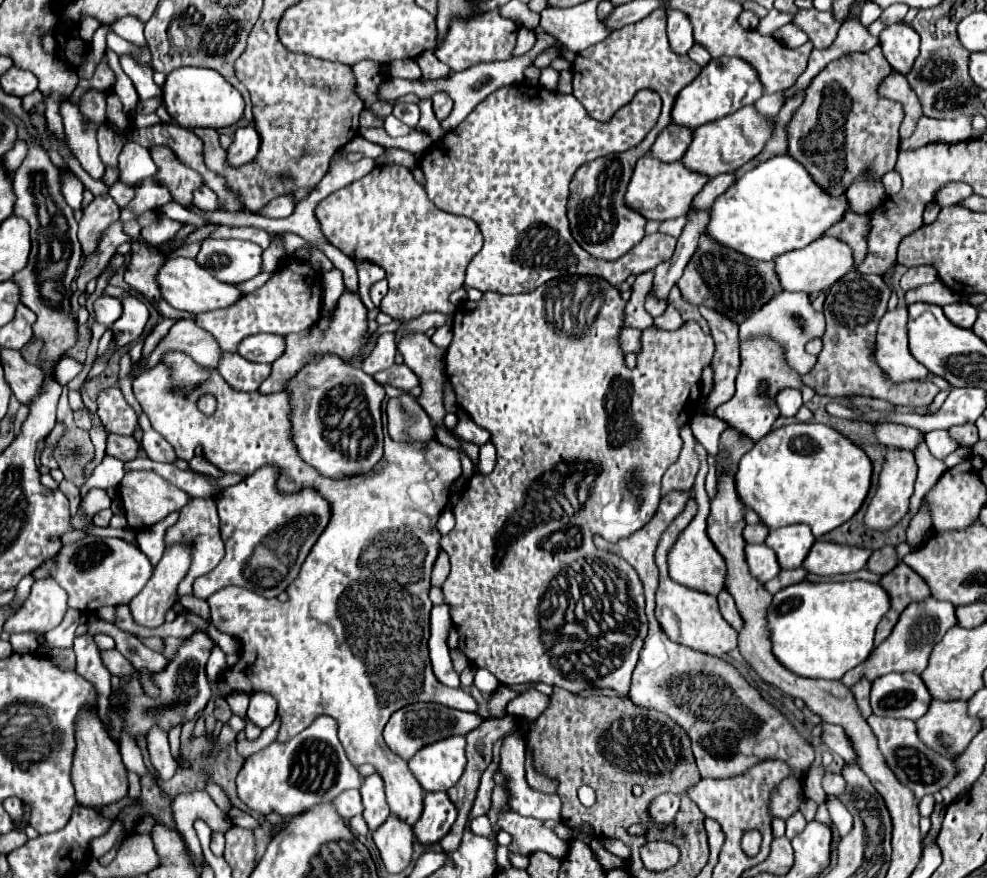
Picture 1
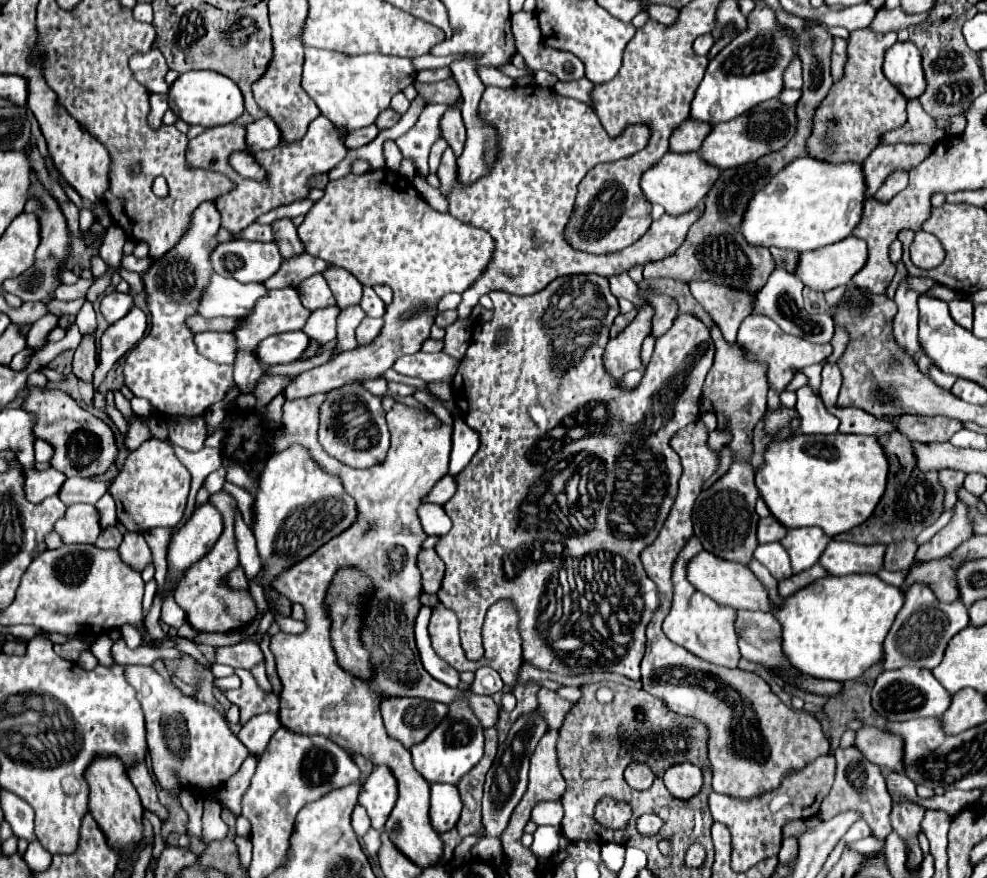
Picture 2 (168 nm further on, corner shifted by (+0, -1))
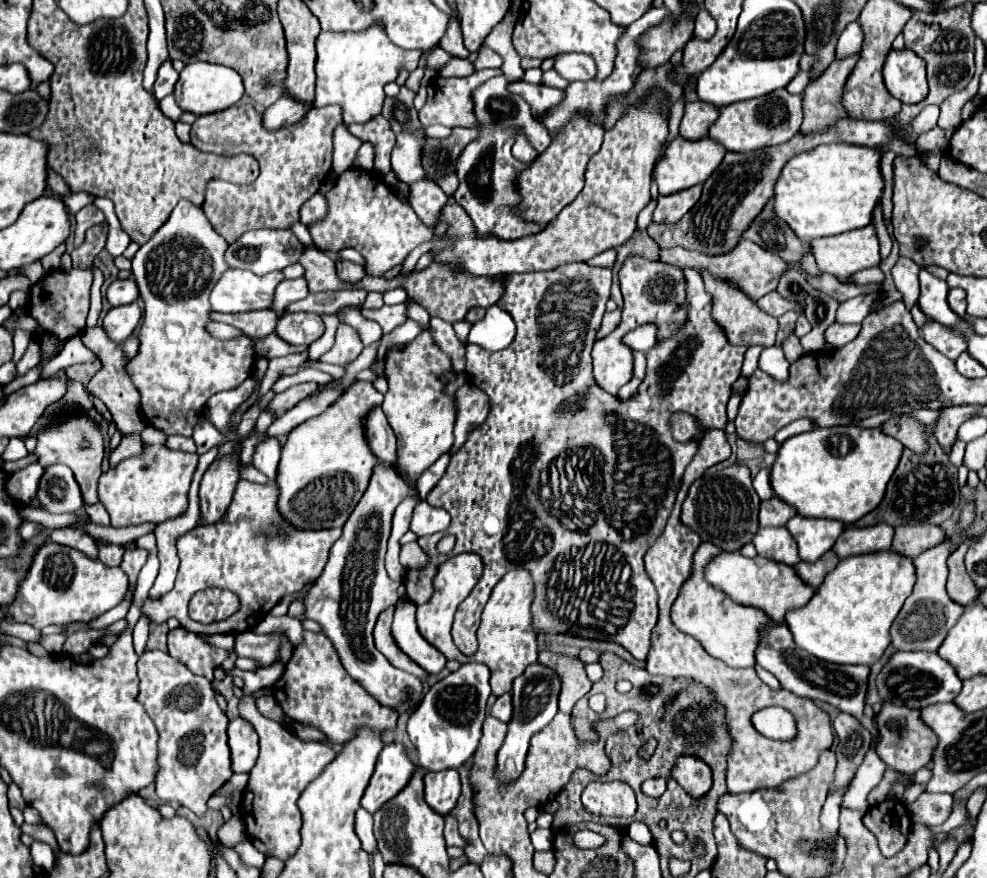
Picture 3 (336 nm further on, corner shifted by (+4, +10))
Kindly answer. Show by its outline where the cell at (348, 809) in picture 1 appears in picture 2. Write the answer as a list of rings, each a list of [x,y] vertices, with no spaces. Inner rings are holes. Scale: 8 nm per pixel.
[[[356,805],[354,813],[352,813],[352,827],[354,827],[354,831],[356,831],[356,835],[358,835],[360,839],[362,839],[362,837],[366,835],[366,831],[370,829],[370,819],[368,819],[364,807],[360,807],[360,805]]]

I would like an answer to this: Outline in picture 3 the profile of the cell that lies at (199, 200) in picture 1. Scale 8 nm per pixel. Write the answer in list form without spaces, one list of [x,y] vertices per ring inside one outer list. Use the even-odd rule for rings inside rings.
[[[180,200],[166,224],[146,244],[142,244],[132,258],[132,274],[138,284],[140,298],[144,300],[144,322],[138,332],[140,348],[132,358],[132,364],[128,364],[128,372],[132,372],[132,384],[136,384],[136,390],[140,392],[140,404],[146,422],[154,428],[160,428],[162,432],[168,432],[168,436],[192,436],[192,428],[198,422],[206,400],[216,392],[240,386],[252,374],[256,356],[246,336],[230,342],[220,342],[212,338],[204,328],[210,320],[208,314],[212,312],[208,294],[222,272],[228,270],[228,264],[224,262],[226,248],[226,240],[212,228],[202,208],[188,204],[188,200]]]

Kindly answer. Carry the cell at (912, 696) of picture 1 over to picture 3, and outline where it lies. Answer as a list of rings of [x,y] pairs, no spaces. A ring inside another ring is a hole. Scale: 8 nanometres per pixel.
[[[896,652],[876,676],[876,690],[882,702],[906,708],[922,708],[938,702],[952,702],[960,692],[962,682],[954,668],[936,652]]]

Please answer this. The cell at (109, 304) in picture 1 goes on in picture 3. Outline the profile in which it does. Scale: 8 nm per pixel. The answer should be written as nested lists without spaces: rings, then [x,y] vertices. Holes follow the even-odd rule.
[[[132,278],[128,280],[114,280],[108,290],[106,290],[106,300],[110,302],[110,306],[122,306],[122,304],[130,304],[138,298],[138,286]]]

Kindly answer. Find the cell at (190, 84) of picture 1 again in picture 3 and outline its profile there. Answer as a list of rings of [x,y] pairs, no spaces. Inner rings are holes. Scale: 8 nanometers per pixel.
[[[190,62],[182,68],[180,78],[176,82],[174,88],[174,98],[176,104],[184,110],[184,112],[192,112],[196,116],[200,114],[212,114],[216,110],[226,110],[228,106],[234,106],[244,94],[244,86],[242,86],[242,78],[226,66],[216,66],[210,62]]]

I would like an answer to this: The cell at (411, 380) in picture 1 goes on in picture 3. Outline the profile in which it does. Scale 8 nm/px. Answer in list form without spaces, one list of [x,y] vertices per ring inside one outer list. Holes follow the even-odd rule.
[[[356,380],[348,386],[348,392],[324,412],[324,416],[306,420],[288,434],[276,474],[276,506],[288,524],[300,530],[324,530],[346,524],[378,462],[364,440],[362,422],[374,406],[382,404],[382,398],[384,396],[372,386],[372,382]]]

